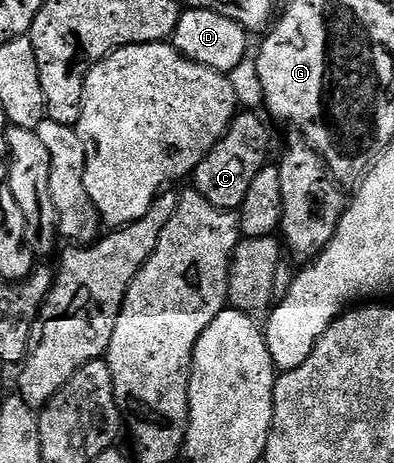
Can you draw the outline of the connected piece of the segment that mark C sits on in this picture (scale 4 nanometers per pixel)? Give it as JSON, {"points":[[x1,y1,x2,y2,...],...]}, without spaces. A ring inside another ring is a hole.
{"points":[[255,111,236,112,235,118,227,128,227,134,223,136,209,151,209,155,193,174,193,187,213,207,228,211,238,210,243,204,245,194,248,193,257,171,261,171,264,165,268,164,267,152,271,149,271,137,267,134,267,125,259,118,260,114]]}

